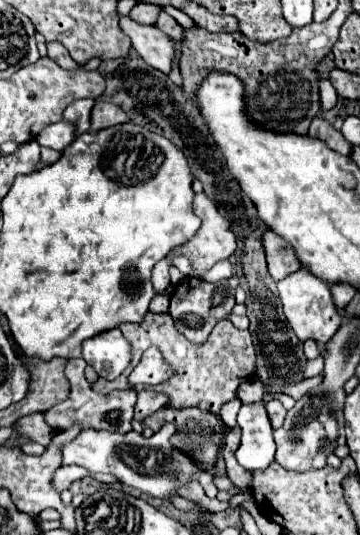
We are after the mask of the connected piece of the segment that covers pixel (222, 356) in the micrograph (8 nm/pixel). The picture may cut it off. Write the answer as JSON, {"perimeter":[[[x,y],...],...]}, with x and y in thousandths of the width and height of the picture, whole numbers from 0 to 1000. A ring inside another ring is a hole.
{"perimeter":[[[411,583],[400,602],[389,602],[389,606],[339,606],[333,621],[367,643],[367,677],[350,688],[350,695],[317,714],[272,707],[272,714],[256,721],[267,733],[300,736],[311,729],[356,729],[361,725],[361,718],[356,718],[361,695],[389,677],[394,658],[411,647],[422,647],[422,643],[433,643],[444,650],[444,658],[456,662],[461,677],[489,688],[489,699],[472,710],[461,710],[461,714],[450,714],[439,721],[400,721],[400,725],[461,736],[472,744],[472,759],[478,763],[550,759],[561,766],[583,766],[583,770],[606,774],[617,755],[644,748],[661,736],[667,718],[694,710],[711,699],[711,680],[706,680],[711,665],[706,665],[706,643],[700,643],[694,617],[650,613],[650,606],[633,594],[611,598],[594,609],[594,617],[578,628],[572,643],[539,643],[539,639],[517,636],[489,617],[483,598],[472,594],[472,587],[422,587],[422,583]]]}

